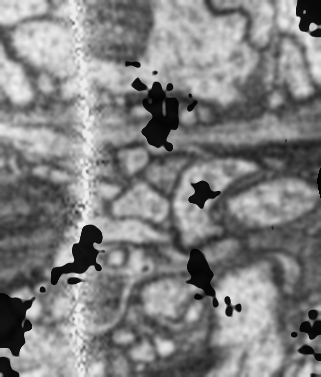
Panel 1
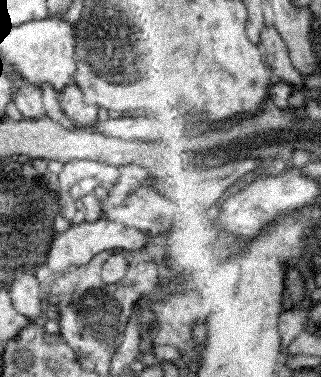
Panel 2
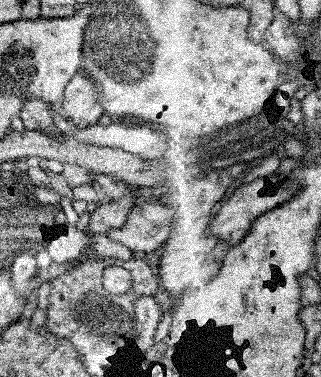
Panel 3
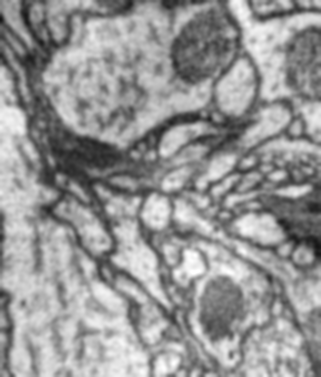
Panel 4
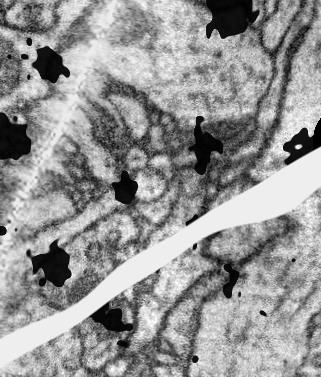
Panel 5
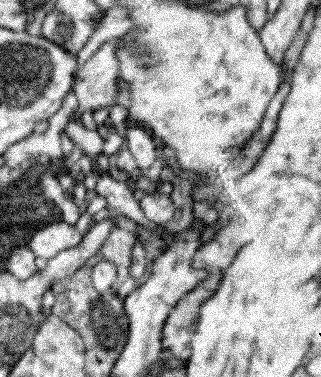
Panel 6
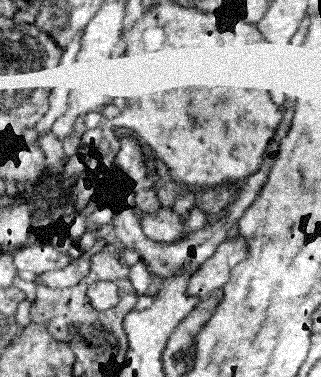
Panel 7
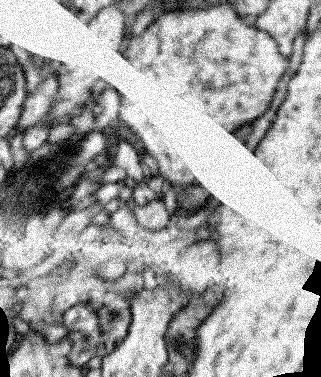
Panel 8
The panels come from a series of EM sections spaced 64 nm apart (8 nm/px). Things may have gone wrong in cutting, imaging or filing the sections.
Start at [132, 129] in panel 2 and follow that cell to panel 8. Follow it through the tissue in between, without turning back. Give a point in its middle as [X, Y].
[126, 157]

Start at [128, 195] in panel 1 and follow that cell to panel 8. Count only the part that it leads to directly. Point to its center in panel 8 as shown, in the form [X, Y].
[155, 215]

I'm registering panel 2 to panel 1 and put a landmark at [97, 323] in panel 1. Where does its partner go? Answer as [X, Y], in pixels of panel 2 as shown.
[103, 342]

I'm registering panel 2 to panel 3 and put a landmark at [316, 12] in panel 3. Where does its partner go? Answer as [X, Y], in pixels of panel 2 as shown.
[298, 12]

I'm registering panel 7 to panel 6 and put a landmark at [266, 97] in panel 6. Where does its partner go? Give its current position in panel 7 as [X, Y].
[266, 133]

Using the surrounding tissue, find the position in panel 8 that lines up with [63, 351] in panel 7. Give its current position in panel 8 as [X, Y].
[65, 341]

